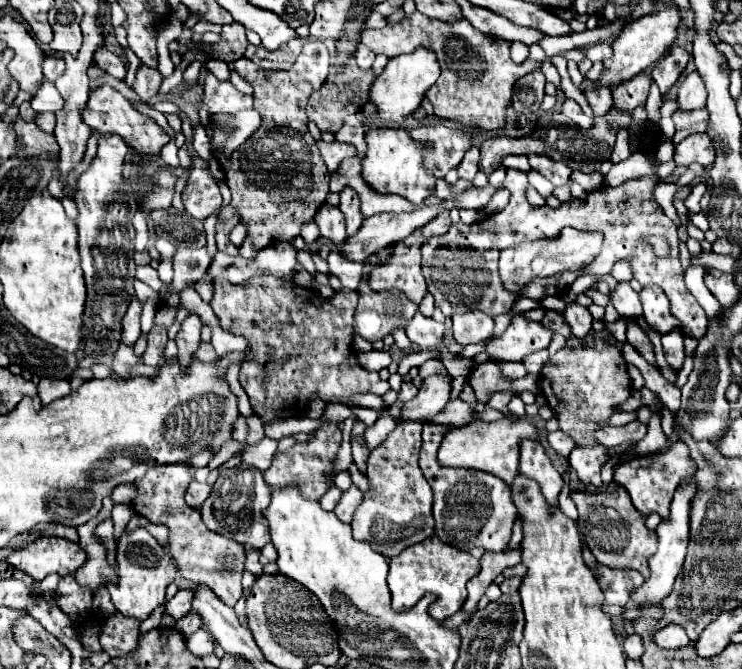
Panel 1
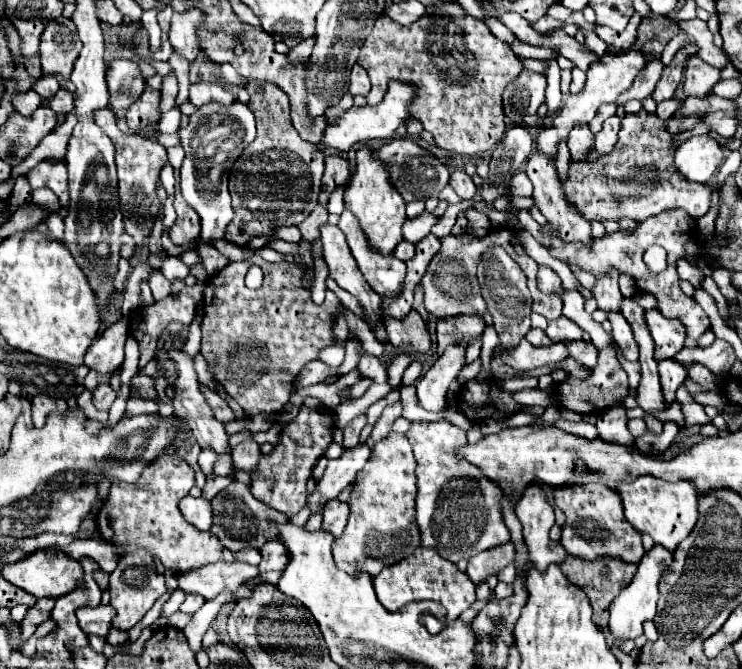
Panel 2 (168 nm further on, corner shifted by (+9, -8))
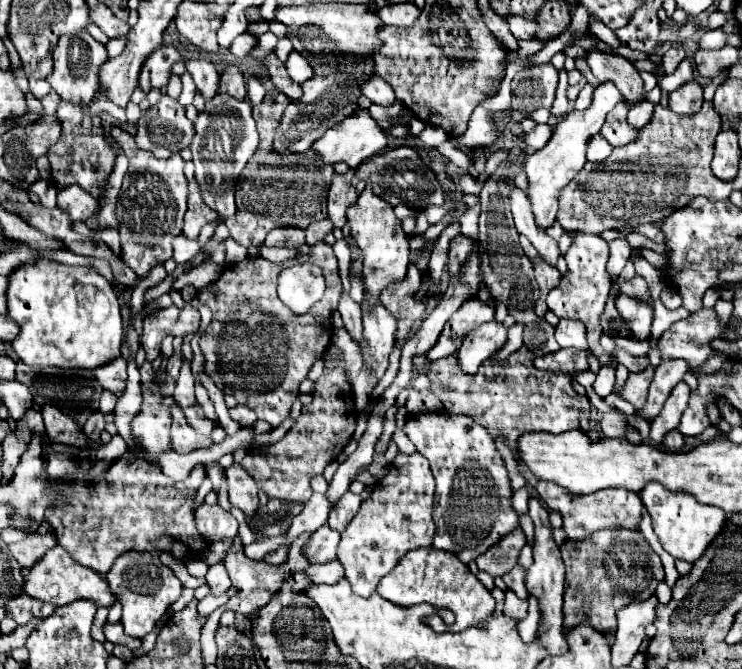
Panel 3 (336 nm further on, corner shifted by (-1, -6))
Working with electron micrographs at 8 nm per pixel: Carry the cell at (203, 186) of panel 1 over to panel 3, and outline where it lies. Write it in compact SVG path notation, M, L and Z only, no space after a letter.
M192 161L185 162L186 178L188 178L188 210L186 210L186 216L184 216L184 228L182 228L182 234L188 238L188 240L196 240L200 230L214 222L218 218L218 214L214 214L214 210L210 210L204 202L202 202L202 196L200 196L200 190L198 190L198 184L194 180L194 164Z

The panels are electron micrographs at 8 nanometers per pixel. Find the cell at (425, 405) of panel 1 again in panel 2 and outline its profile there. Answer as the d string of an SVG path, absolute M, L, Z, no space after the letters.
M466 340L450 344L444 354L434 362L434 366L424 374L424 378L418 382L416 392L422 408L430 412L440 412L446 408L446 392L452 380L456 380L466 366L464 354L466 354Z

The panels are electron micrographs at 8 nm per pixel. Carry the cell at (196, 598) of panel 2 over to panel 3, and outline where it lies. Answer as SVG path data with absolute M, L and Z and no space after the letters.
M214 564L210 566L208 574L206 574L206 584L210 586L210 594L214 596L220 596L224 594L232 584L230 584L230 578L226 574L226 568L224 564Z

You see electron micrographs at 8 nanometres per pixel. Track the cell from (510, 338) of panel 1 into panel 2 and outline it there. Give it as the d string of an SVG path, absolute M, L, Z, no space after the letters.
M522 340L518 348L514 348L510 354L504 356L504 360L508 360L508 364L512 368L524 372L524 370L540 368L540 366L546 366L552 362L562 362L566 356L568 356L568 350L564 348L564 344L536 348L532 344L528 344L526 340Z

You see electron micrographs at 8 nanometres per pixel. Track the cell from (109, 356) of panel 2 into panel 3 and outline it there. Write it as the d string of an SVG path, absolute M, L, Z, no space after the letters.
M118 354L118 358L112 358L110 362L106 362L106 366L98 366L94 370L94 378L100 382L102 388L108 388L108 390L120 394L124 390L124 382L126 382L126 360L122 358L122 354Z

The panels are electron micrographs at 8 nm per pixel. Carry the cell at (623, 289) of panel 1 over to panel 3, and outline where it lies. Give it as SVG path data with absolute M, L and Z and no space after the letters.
M612 240L610 242L610 258L608 258L608 274L614 278L622 272L630 258L630 244L626 240Z

